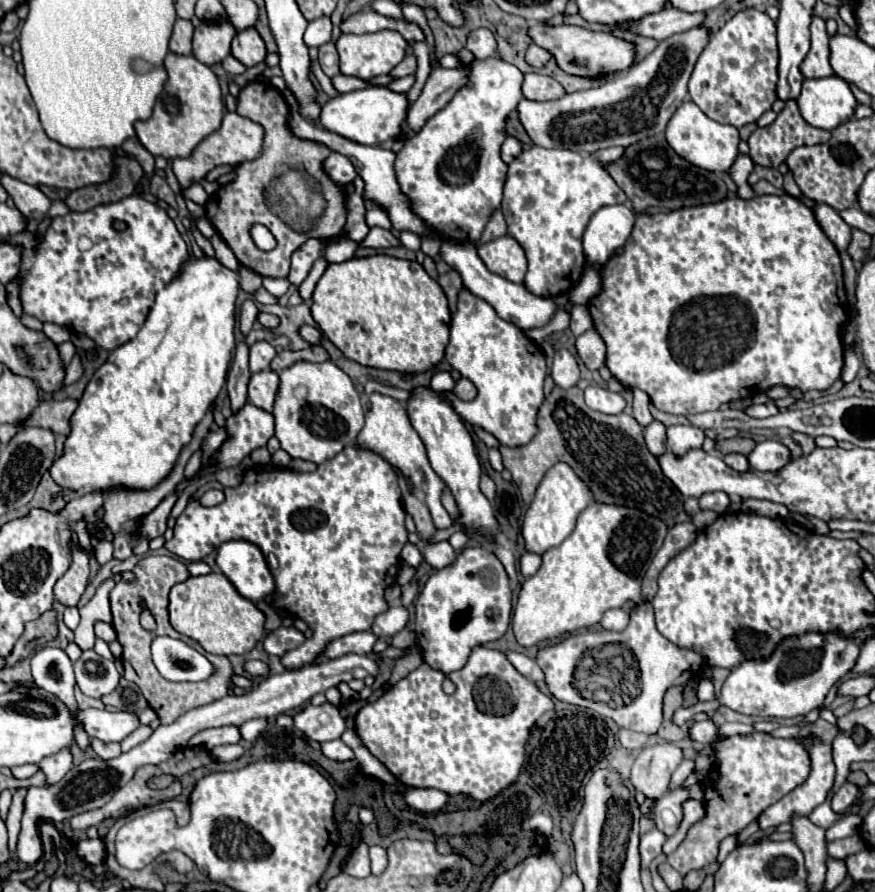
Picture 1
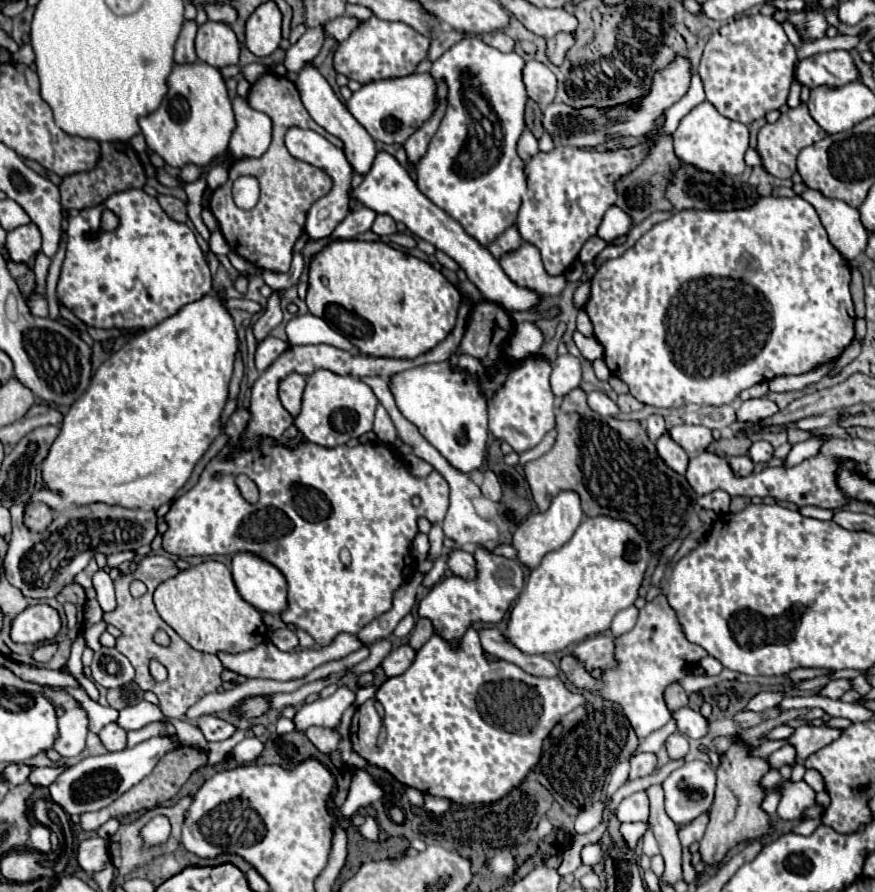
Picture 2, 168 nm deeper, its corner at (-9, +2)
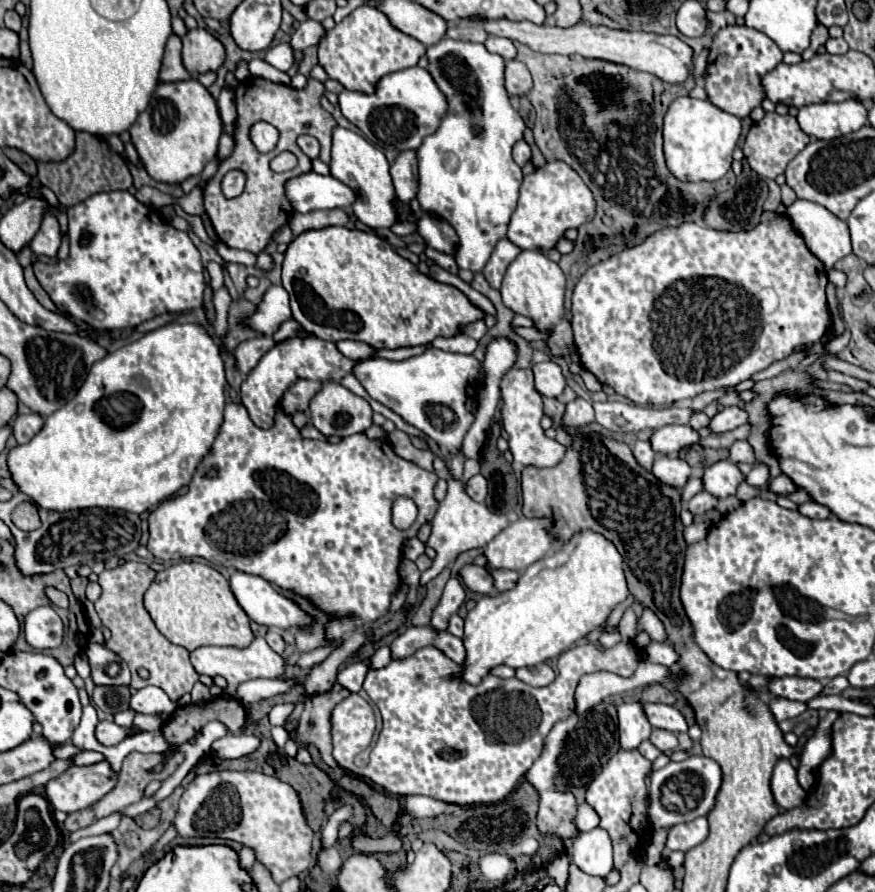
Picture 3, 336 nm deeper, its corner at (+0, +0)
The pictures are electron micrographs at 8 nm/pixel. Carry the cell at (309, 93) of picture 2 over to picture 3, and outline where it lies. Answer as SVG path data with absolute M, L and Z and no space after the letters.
M341 126L333 128L331 176L341 180L343 184L351 184L351 188L357 190L357 202L353 206L353 214L357 216L359 222L363 222L373 230L391 228L391 224L397 222L395 208L391 206L391 200L395 198L395 190L389 176L389 162L383 156L383 152L371 146L361 134Z

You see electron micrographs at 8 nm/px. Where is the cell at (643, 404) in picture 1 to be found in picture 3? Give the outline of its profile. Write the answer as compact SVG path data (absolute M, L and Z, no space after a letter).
M637 440L635 446L633 446L633 454L635 454L637 462L639 462L643 468L647 468L647 470L651 468L653 458L655 458L655 452L653 452L649 440Z

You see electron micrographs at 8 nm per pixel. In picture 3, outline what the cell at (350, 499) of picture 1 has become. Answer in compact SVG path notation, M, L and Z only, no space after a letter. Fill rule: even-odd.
M227 404L225 406L225 416L223 416L223 424L219 428L219 434L209 450L209 454L201 460L201 464L197 466L191 482L189 482L189 490L187 494L183 496L175 496L175 498L167 498L163 500L151 514L149 514L149 542L147 542L147 548L149 552L159 558L159 560L171 560L171 562L179 562L183 558L205 558L209 560L211 564L217 564L217 566L225 566L225 568L235 568L235 570L241 570L241 572L247 572L247 574L257 574L257 576L263 576L265 580L277 584L279 588L283 590L289 590L297 596L303 596L307 598L317 610L325 612L329 622L325 624L325 638L327 640L339 640L343 638L343 634L359 628L359 626L367 626L367 624L373 624L375 620L383 618L387 614L387 608L391 604L391 596L397 592L397 588L401 586L401 576L399 576L399 562L401 562L401 546L407 538L413 538L417 534L417 530L425 524L425 522L431 522L435 512L437 512L437 500L433 496L433 488L437 484L437 474L433 472L427 472L403 458L399 458L391 444L387 440L369 440L365 434L353 434L353 436L347 436L345 440L341 440L339 444L331 444L327 440L305 440L299 436L299 430L291 424L291 418L287 418L287 414L283 414L283 410L277 410L277 418L275 418L275 426L271 430L261 430L257 428L245 406L243 404ZM209 466L215 466L219 476L209 480L209 478L203 478L203 472L209 468ZM399 496L405 496L405 498L411 498L417 508L419 508L419 516L417 520L413 522L411 528L407 530L397 530L391 522L391 508L393 508L393 502L395 498Z

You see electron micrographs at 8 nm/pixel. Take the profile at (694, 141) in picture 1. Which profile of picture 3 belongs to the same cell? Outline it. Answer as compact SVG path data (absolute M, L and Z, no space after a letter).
M689 96L677 98L667 114L663 126L665 160L671 174L679 180L719 180L731 170L731 154L741 134L741 120L727 114L707 100Z

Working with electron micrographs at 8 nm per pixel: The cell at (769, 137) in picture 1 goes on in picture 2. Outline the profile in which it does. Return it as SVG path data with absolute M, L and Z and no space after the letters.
M800 104L798 108L788 110L774 124L764 124L758 132L758 152L764 160L764 168L776 178L790 178L796 170L796 156L800 154L800 150L822 140L824 136L826 132L808 114L806 104Z

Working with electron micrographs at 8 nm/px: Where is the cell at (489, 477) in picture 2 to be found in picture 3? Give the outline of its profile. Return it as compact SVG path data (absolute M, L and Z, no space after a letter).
M475 474L473 478L467 480L467 494L475 502L483 502L487 498L487 480L481 474Z

